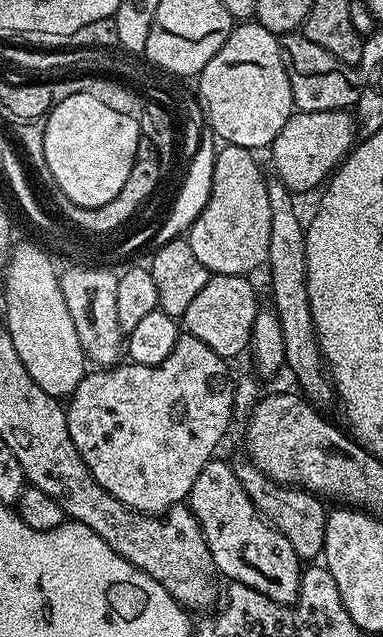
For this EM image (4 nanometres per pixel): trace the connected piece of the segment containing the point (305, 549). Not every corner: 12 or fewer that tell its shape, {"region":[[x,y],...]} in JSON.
{"region":[[233,460],[238,483],[301,562],[324,552],[325,502]]}

